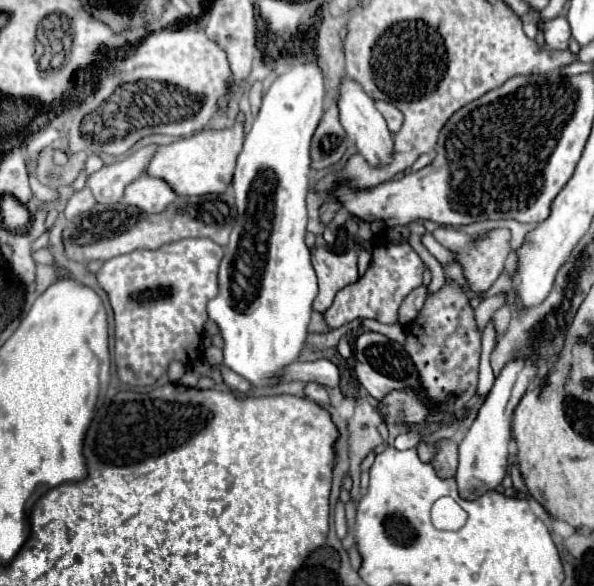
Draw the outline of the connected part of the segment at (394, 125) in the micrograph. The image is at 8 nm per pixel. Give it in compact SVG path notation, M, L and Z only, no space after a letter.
M377 100L377 102L375 102L375 106L377 106L377 110L383 114L383 118L387 120L389 130L391 130L393 134L395 134L395 132L399 132L401 122L403 122L403 114L401 114L393 104L389 104L389 102L381 102L381 100Z

